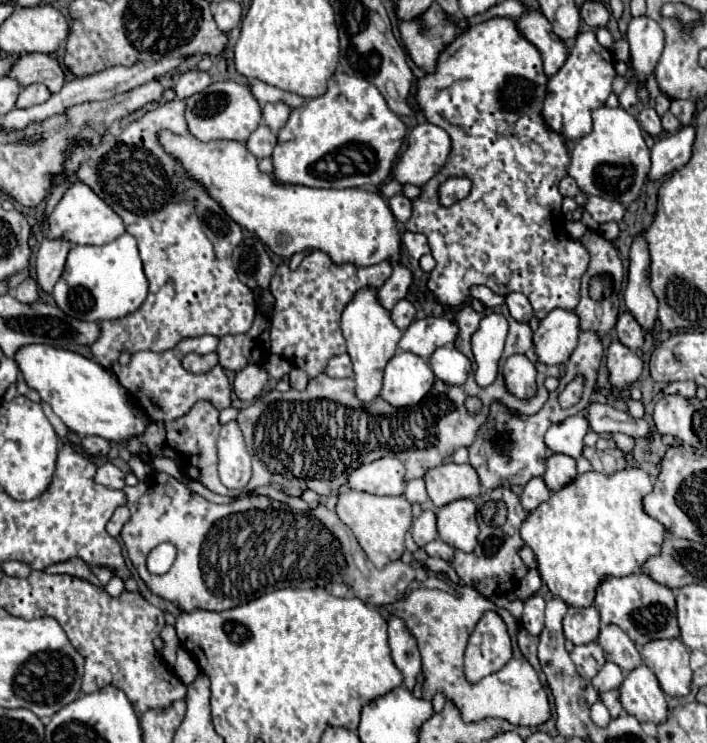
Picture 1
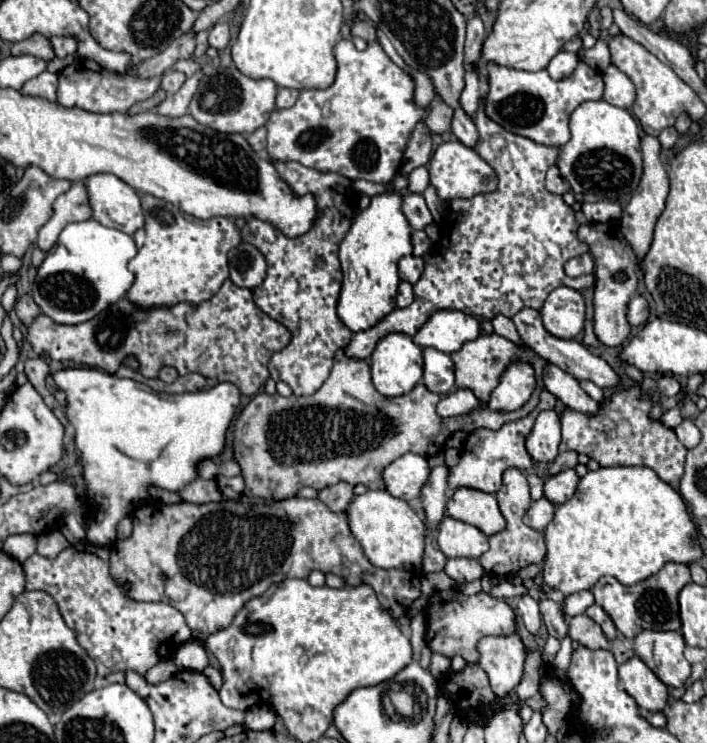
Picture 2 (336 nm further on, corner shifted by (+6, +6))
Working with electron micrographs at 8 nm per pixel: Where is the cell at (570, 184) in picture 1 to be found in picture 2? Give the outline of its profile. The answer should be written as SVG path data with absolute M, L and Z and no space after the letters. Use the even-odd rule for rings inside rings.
M552 165L546 173L546 189L556 195L564 195L566 191L570 191L570 185L560 177L560 171L556 165Z

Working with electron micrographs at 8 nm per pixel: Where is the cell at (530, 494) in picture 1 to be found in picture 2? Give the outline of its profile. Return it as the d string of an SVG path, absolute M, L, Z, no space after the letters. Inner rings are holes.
M542 497L542 499L538 499L538 501L532 503L532 507L528 509L524 521L526 521L526 525L530 525L534 531L540 531L540 533L542 533L542 531L546 529L546 525L552 521L554 511L556 511L556 507L554 507L546 497Z

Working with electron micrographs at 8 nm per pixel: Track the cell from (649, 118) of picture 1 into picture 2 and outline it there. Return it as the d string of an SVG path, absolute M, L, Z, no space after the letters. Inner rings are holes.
M610 65L602 73L602 79L604 79L604 95L602 95L604 101L624 109L628 109L634 103L634 85L622 71Z

